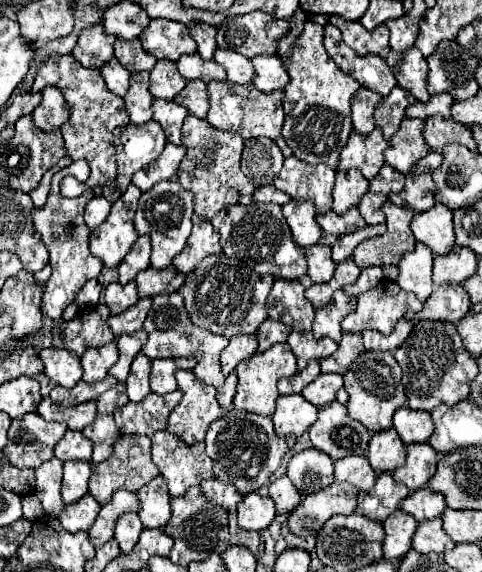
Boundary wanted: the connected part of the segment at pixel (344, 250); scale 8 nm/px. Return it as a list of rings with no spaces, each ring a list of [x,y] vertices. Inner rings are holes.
[[[366,225],[364,229],[356,229],[354,233],[340,235],[338,241],[332,245],[332,259],[334,259],[334,263],[340,263],[340,261],[348,259],[358,243],[362,243],[364,239],[382,235],[384,231],[386,231],[386,225]]]

